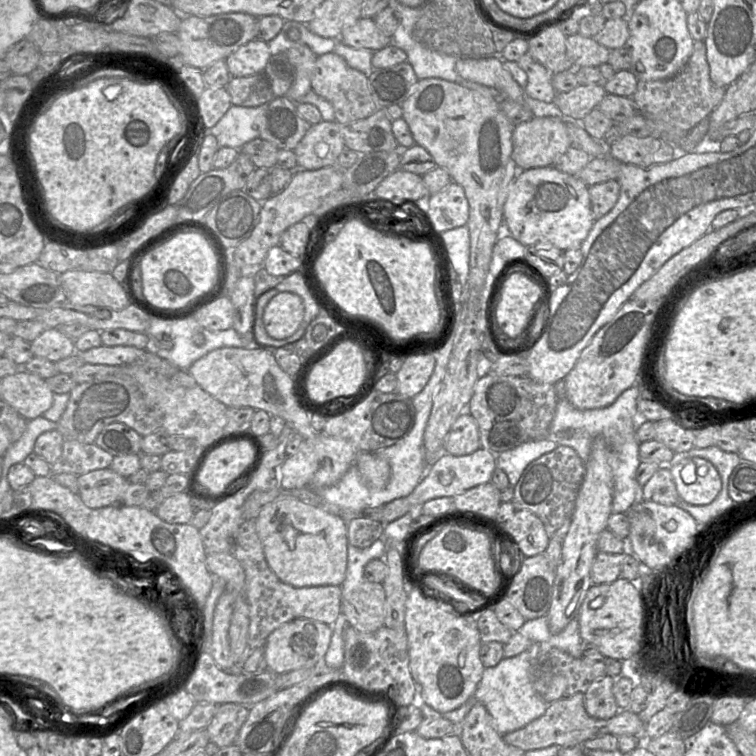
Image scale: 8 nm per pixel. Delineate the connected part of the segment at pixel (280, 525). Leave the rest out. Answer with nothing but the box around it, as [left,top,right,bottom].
[256,495,348,588]

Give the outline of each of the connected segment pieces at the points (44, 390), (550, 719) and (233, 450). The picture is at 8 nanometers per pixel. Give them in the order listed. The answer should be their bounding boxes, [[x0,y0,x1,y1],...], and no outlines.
[[1,368,54,421],[503,693,644,752],[197,440,254,496]]

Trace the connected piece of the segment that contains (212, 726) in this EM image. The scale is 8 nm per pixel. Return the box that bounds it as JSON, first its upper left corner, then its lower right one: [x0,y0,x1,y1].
[206,704,249,748]

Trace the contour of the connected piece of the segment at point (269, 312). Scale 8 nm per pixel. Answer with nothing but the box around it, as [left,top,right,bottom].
[263,292,305,340]

